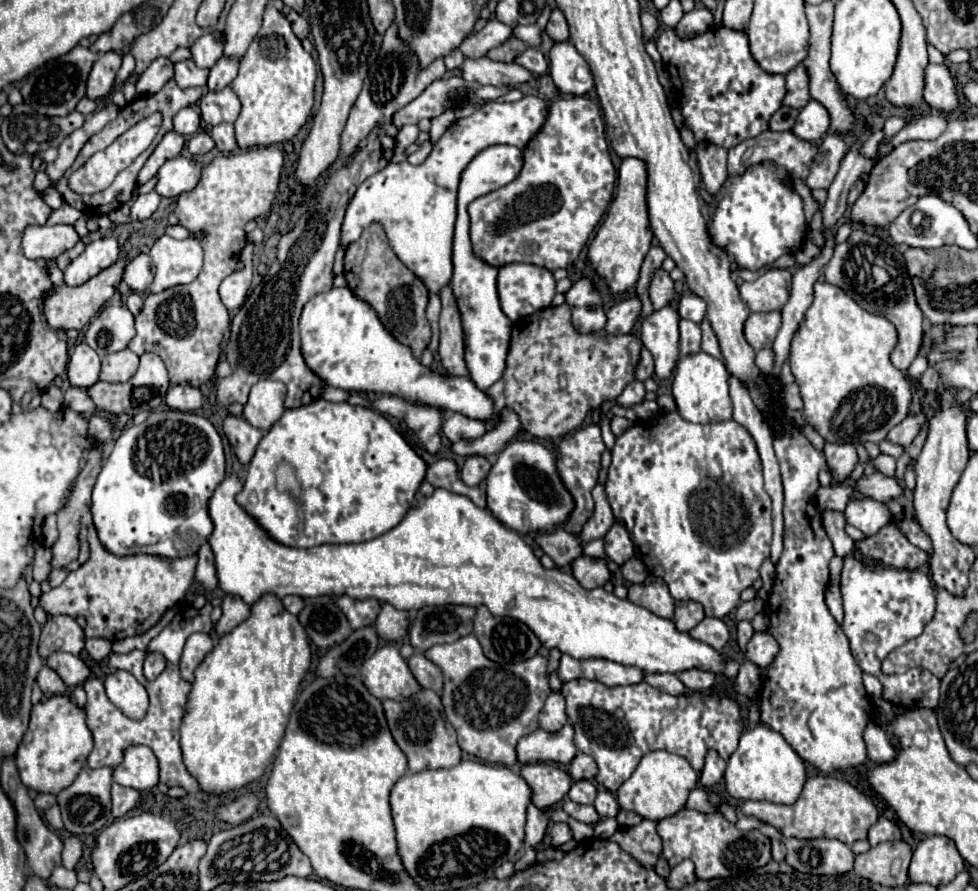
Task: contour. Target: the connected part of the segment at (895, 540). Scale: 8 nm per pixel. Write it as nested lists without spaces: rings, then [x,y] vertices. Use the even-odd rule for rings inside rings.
[[[896,522],[882,526],[876,538],[858,540],[856,546],[864,558],[878,560],[884,566],[892,566],[898,570],[916,570],[920,566],[928,566],[928,554],[910,544]]]

